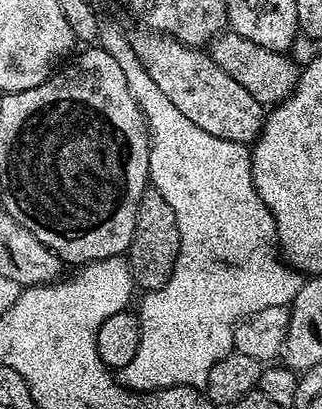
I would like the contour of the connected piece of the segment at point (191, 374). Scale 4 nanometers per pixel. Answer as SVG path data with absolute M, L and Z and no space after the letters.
M104 19L100 23L97 44L112 58L117 58L117 66L121 66L121 74L125 74L129 94L133 94L143 114L149 137L149 184L159 191L165 202L169 202L177 218L181 238L169 282L148 291L144 295L147 297L137 307L141 342L129 366L121 370L121 383L133 392L153 392L156 388L178 384L203 390L207 387L209 370L213 370L213 366L217 366L217 362L234 349L235 325L247 316L269 310L269 306L287 308L293 298L297 298L297 290L301 290L305 276L281 259L273 214L269 214L253 186L250 151L242 144L208 134L201 130L201 126L193 126L193 122L189 122L189 118L185 118L185 114L181 114L181 110L177 110L177 106L157 90L157 84L149 74L145 74L141 62L133 54L128 35L123 34L113 21Z

